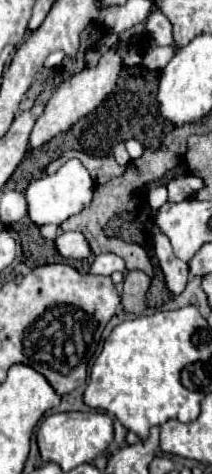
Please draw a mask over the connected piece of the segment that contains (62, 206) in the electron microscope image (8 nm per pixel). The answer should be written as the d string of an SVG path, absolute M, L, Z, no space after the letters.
M73 157L65 161L57 173L45 175L27 187L29 217L35 225L45 225L45 223L61 225L65 219L87 207L91 203L91 197L93 197L93 179L89 171L83 167L83 163L79 163L79 159Z

